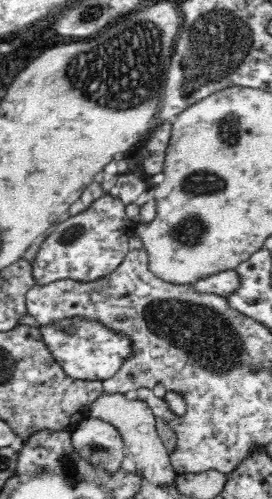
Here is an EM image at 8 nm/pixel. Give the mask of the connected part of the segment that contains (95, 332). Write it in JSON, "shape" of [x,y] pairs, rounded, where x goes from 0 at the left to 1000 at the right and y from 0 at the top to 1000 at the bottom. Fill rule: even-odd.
{"shape":[[[301,637],[228,641],[206,653],[162,653],[143,659],[162,675],[176,703],[235,739],[250,756],[279,762],[382,764],[423,754],[438,737],[489,709],[482,683],[423,669],[360,645],[327,645]]]}

